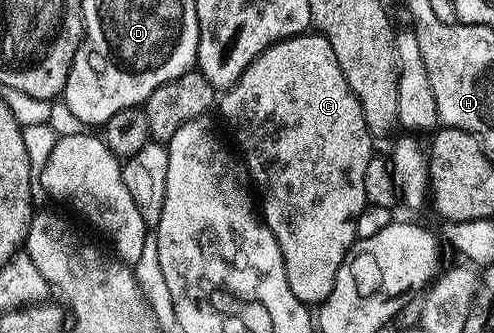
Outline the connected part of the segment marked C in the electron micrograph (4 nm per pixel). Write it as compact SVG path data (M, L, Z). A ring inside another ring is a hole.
M306 33L304 35L293 35L290 39L281 39L275 45L271 45L239 77L239 81L234 87L228 88L220 96L221 115L225 118L225 123L229 126L229 131L233 134L233 139L237 142L236 150L245 154L244 166L247 168L247 175L261 186L261 199L259 195L259 211L263 216L266 227L271 229L275 241L279 241L279 249L283 253L283 265L287 269L287 285L291 285L291 293L299 297L299 301L306 305L319 305L335 289L335 277L347 257L347 253L357 242L357 218L359 213L367 205L365 190L363 189L363 177L367 177L367 165L369 160L374 158L373 143L374 136L370 135L367 129L367 121L363 121L363 109L351 89L347 85L347 77L343 77L343 69L339 69L339 61L335 61L335 49L322 37L320 33Z

